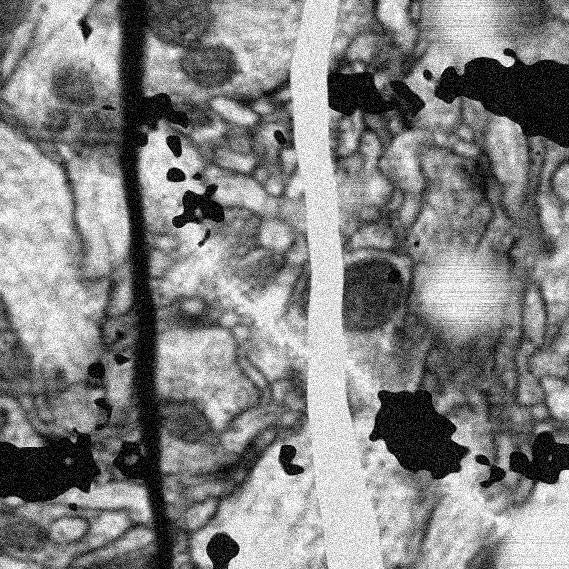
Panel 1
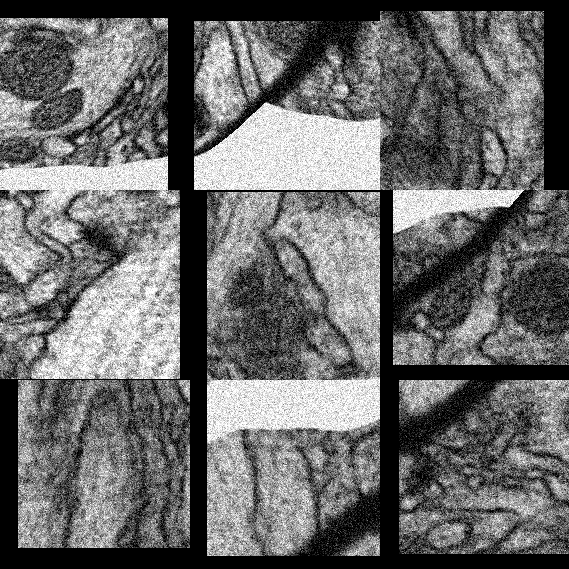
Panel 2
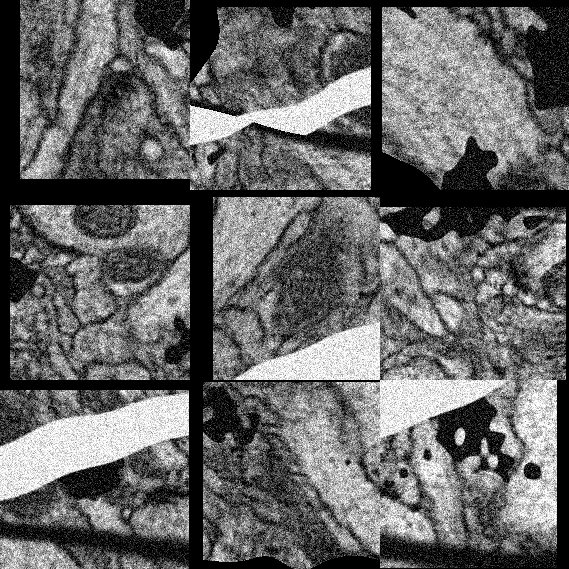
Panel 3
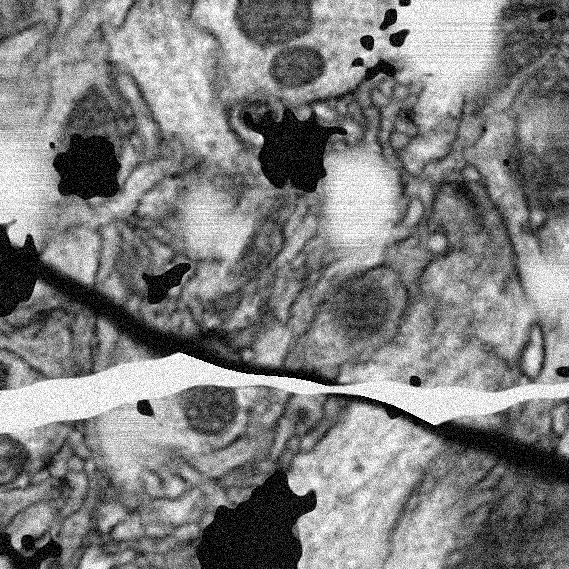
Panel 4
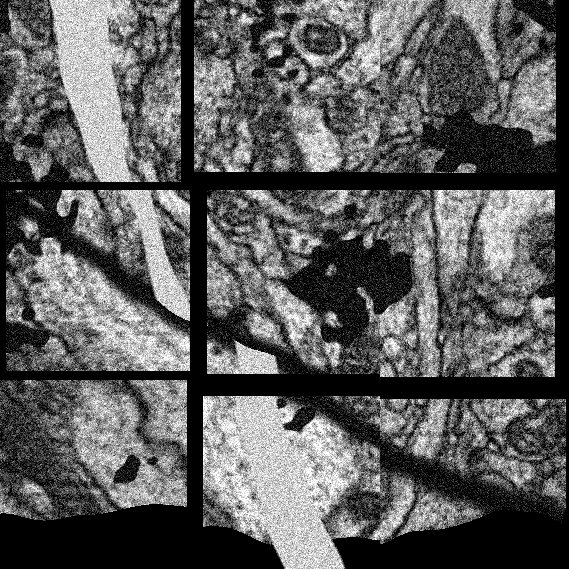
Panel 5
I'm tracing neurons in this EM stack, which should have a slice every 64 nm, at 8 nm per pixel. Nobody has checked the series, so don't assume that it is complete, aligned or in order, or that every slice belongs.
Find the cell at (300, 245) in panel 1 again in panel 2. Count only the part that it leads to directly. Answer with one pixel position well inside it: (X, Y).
(498, 271)

